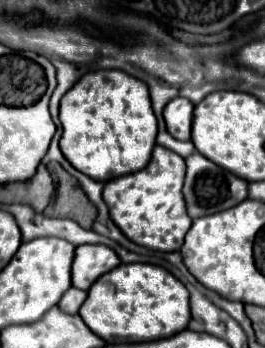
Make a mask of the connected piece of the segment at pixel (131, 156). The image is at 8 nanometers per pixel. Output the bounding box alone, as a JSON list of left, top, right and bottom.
[61,72,157,182]

